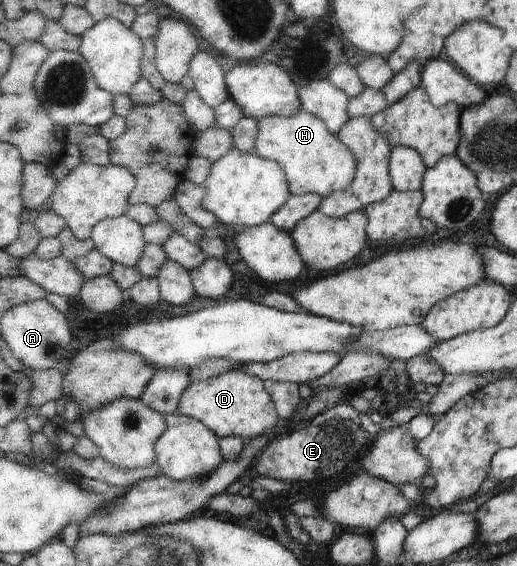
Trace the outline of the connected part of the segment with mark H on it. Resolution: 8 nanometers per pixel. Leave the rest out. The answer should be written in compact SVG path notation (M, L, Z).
M300 110L296 115L286 117L269 115L260 118L258 124L259 135L252 152L283 166L291 195L320 194L324 197L352 183L357 164L354 155L316 114Z

